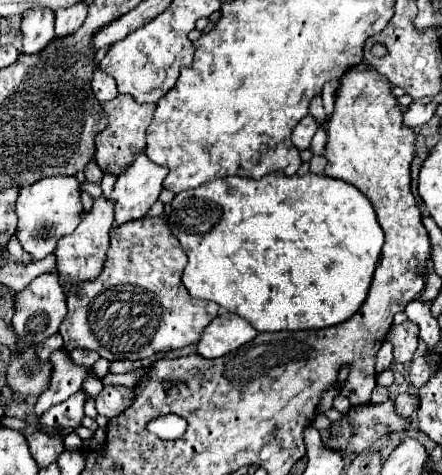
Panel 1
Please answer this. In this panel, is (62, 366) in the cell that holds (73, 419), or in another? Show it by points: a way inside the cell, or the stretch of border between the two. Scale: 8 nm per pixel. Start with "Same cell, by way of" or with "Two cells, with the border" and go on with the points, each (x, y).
Two cells, with the border (37, 422), (38, 418), (41, 418), (41, 415), (47, 409), (50, 409), (53, 405), (65, 402), (71, 395), (82, 390)

